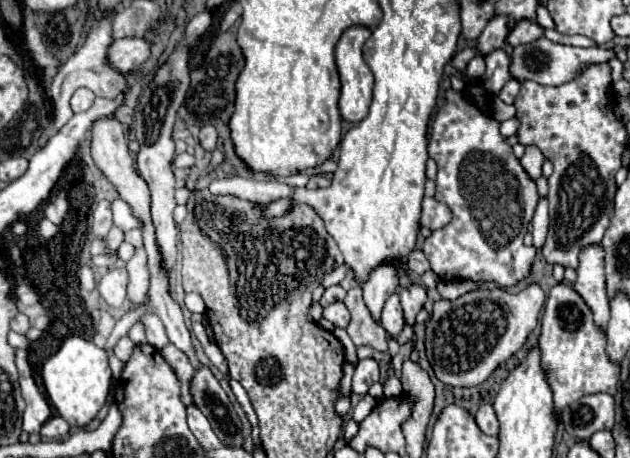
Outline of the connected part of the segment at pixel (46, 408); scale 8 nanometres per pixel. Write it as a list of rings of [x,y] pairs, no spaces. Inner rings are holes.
[[[18,349],[16,351],[16,367],[18,367],[18,375],[20,375],[22,397],[26,401],[22,429],[26,433],[38,433],[40,427],[50,417],[50,405],[44,399],[44,395],[38,391],[38,387],[36,387],[36,383],[32,379],[32,371],[30,371],[30,365],[28,365],[26,351],[24,349]]]

